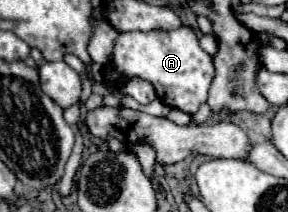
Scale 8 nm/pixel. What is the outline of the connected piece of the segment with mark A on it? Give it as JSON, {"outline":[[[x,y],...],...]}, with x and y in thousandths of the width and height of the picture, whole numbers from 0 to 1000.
{"outline":[[[656,123],[615,142],[524,142],[524,151],[427,151],[413,160],[392,236],[385,311],[365,321],[365,387],[385,415],[420,415],[441,368],[497,368],[531,396],[552,472],[594,509],[677,538],[719,472],[719,425],[740,377],[740,274],[698,236],[677,151]]]}

